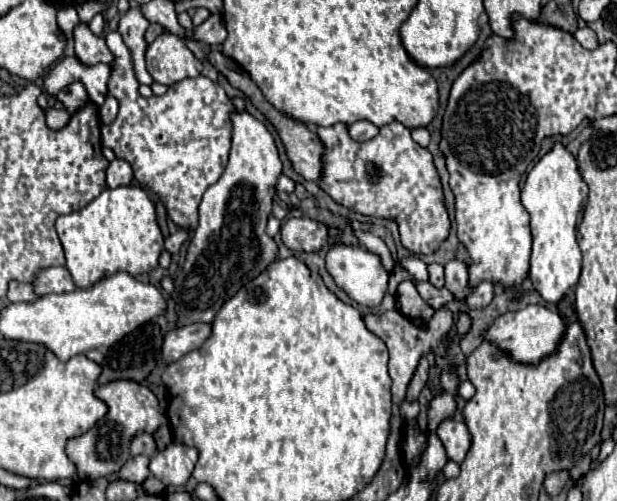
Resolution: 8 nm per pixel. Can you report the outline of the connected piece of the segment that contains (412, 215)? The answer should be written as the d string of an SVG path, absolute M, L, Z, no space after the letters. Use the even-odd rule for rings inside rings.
M392 122L380 128L378 136L374 136L368 142L354 142L348 136L346 124L334 124L328 128L316 130L320 140L326 146L324 154L324 174L320 178L320 188L338 204L346 206L348 210L354 210L364 216L378 216L378 218L390 218L400 228L400 242L406 250L412 254L434 254L450 236L450 218L444 204L442 184L440 176L436 172L436 166L432 162L432 154L418 146L410 138L410 130L402 126L400 122Z

